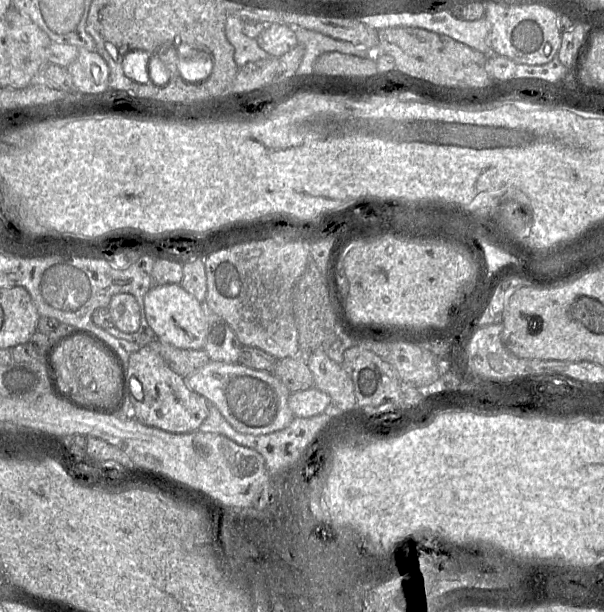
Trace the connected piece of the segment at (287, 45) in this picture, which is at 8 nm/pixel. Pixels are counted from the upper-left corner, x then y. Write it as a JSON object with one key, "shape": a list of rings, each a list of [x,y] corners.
{"shape":[[[267,24],[256,40],[271,57],[281,57],[298,44],[293,27],[286,24]]]}

